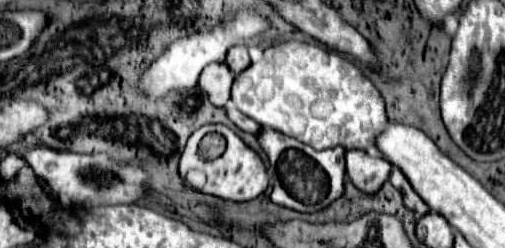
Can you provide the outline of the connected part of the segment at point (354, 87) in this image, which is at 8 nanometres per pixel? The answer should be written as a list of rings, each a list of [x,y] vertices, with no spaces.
[[[299,40],[265,48],[259,62],[253,62],[235,76],[231,100],[237,110],[263,128],[297,138],[317,150],[333,146],[343,146],[345,150],[371,150],[377,136],[385,130],[387,120],[381,94],[357,64],[345,60],[335,50]]]

